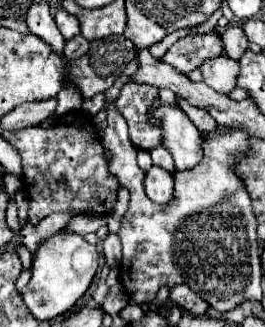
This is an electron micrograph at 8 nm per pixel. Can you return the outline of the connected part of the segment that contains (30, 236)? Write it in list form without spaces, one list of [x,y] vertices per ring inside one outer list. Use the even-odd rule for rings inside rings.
[[[52,213],[44,221],[40,221],[38,225],[32,225],[30,221],[24,223],[24,227],[20,229],[20,237],[22,237],[22,245],[32,253],[32,259],[34,259],[38,247],[46,239],[56,235],[70,221],[70,217],[72,215],[68,215],[68,213]]]

